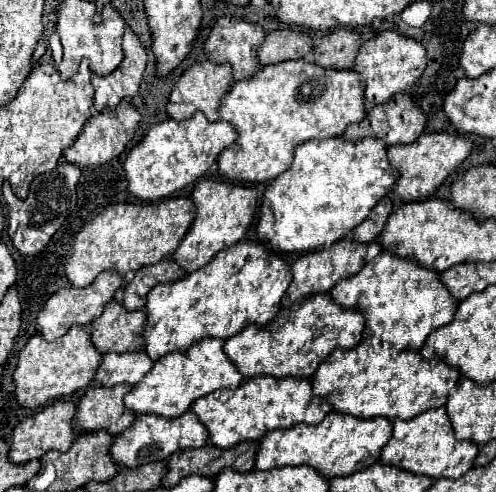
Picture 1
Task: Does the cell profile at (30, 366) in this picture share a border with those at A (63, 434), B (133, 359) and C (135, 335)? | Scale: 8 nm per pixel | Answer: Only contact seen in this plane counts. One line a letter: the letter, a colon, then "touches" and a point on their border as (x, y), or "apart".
A: touches (48, 402)
B: touches (96, 368)
C: touches (92, 342)

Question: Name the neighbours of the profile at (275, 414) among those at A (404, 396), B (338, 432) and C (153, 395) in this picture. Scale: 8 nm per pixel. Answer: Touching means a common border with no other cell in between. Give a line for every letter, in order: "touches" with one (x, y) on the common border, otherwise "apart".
A: touches (319, 396)
B: touches (295, 424)
C: touches (215, 390)

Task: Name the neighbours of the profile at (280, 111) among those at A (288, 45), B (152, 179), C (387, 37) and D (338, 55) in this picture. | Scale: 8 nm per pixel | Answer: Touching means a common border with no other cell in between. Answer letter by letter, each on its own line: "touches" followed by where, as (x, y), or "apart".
A: touches (284, 60)
B: touches (233, 141)
C: touches (362, 86)
D: touches (329, 67)

